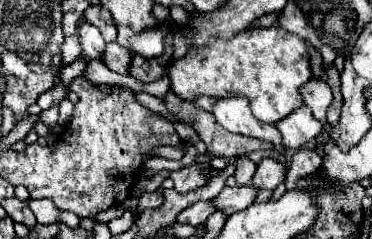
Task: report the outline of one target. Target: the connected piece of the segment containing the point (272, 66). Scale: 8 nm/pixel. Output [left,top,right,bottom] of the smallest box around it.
[168,26,312,124]

